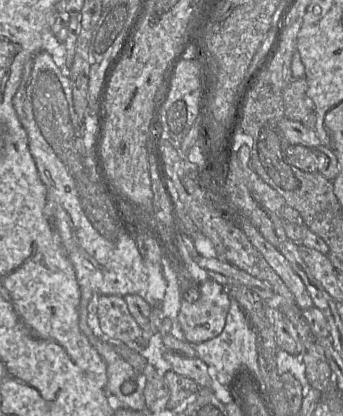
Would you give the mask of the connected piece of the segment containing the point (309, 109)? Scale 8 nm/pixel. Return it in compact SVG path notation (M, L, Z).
M292 79L282 91L285 117L301 122L314 111L313 102L307 95L306 79Z

